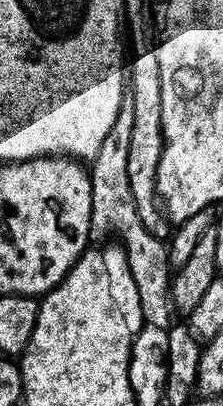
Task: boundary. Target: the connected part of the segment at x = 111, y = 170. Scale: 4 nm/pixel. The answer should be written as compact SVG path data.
M130 93L122 97L122 105L118 109L118 117L114 117L114 125L110 125L110 133L102 141L98 153L90 160L90 174L92 176L92 220L90 221L89 236L93 240L104 239L108 230L120 238L124 246L124 259L128 262L128 275L136 286L136 299L140 302L140 311L147 321L155 325L168 327L167 319L170 312L170 268L168 265L168 243L165 240L154 237L154 233L146 230L142 220L138 217L138 205L134 205L134 193L130 193L130 176L128 176L128 155L130 154L130 136L134 130L134 97Z

